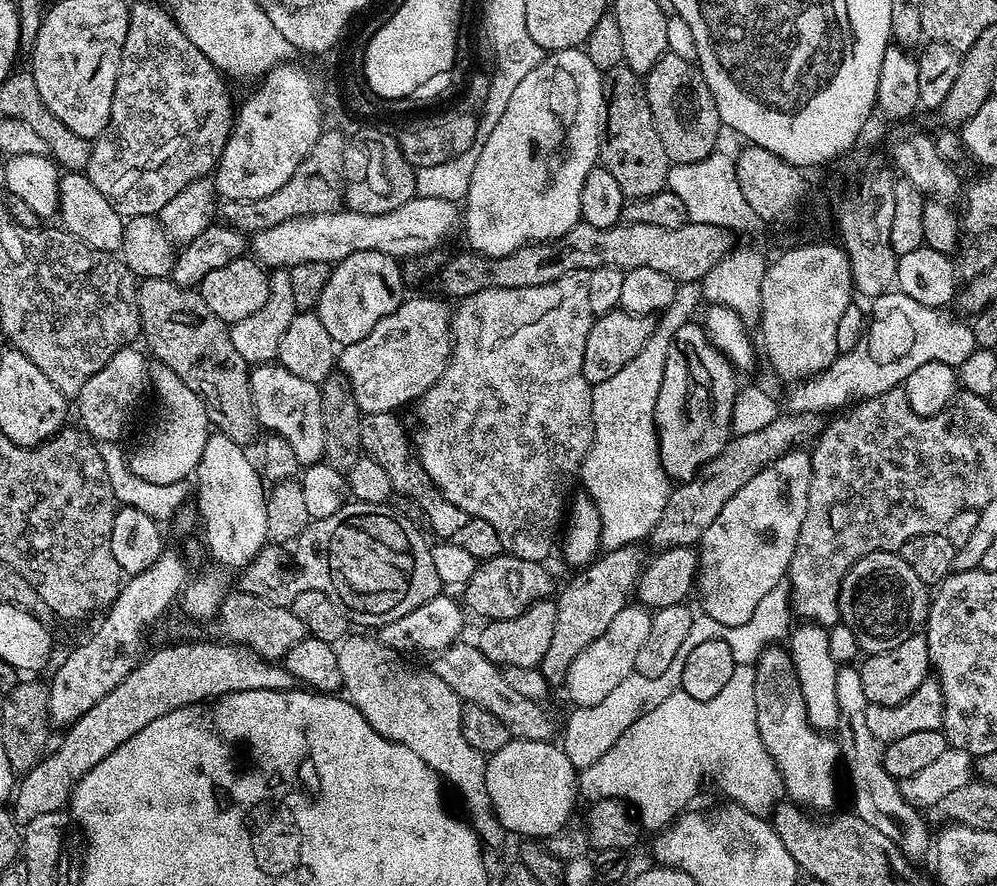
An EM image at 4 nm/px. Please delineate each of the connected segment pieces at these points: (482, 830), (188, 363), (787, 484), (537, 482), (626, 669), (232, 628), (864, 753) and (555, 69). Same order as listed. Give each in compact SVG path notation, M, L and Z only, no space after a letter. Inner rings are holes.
M351 633L337 645L338 666L341 667L343 691L370 726L390 741L414 750L418 758L441 779L456 786L468 808L469 825L485 844L496 844L504 831L492 812L486 793L485 753L474 750L461 733L464 709L460 696L447 686L430 668L410 666L405 657L386 646L377 637Z
M169 277L143 279L137 290L137 304L138 314L141 316L140 331L142 340L148 343L147 351L153 357L156 355L155 359L159 363L175 372L178 378L202 400L202 405L210 413L215 431L221 432L223 436L238 442L241 446L249 446L248 444L252 443L255 445L262 429L254 410L250 366L244 361L242 354L234 350L234 342L230 342L228 333L229 325L220 320L218 314L210 310L210 306L206 306L197 289L180 287Z
M793 450L783 452L774 462L767 464L762 471L754 474L722 511L718 518L702 534L698 545L698 567L696 570L695 595L700 595L699 611L723 626L738 627L749 622L757 609L758 602L780 579L787 577L790 558L798 542L798 530L802 530L802 518L806 518L806 502L810 494L812 477L812 458L807 451Z
M583 268L582 270L574 270L570 274L562 274L562 278L550 282L546 286L530 286L529 288L487 288L486 290L478 290L478 294L470 294L469 296L463 297L463 299L457 303L460 305L455 305L454 311L451 313L451 360L448 362L445 372L438 378L436 384L430 386L424 395L416 400L414 404L414 408L416 408L416 420L420 423L420 429L414 432L414 447L416 457L422 462L426 474L430 474L434 486L438 486L438 490L442 490L442 494L446 498L450 498L450 502L454 502L454 506L458 506L458 510L462 510L469 518L477 516L486 522L490 522L490 526L494 526L494 530L498 530L498 538L502 538L504 552L509 556L517 556L518 558L526 558L527 560L539 560L541 562L547 561L547 556L552 552L552 543L554 543L555 540L557 543L558 533L561 531L562 521L566 516L566 505L570 500L568 491L571 490L572 483L574 485L577 483L584 456L592 448L592 439L594 438L594 418L592 417L593 385L588 384L586 382L586 374L582 374L582 354L586 354L586 338L590 334L590 326L594 319L594 313L590 310L590 278L588 277L588 273L589 269Z
M629 603L615 616L614 622L606 626L606 630L590 646L570 662L570 670L564 676L564 684L568 688L568 696L576 706L594 706L594 702L602 702L622 678L631 674L636 666L638 650L642 650L642 642L646 642L646 634L650 634L653 613L639 603Z
M239 590L229 591L224 597L218 609L220 618L220 632L225 641L242 644L245 648L256 652L264 660L273 662L283 661L284 655L305 636L302 622L292 613L291 607L283 604L271 604L269 600L263 600L257 596L251 596L249 592Z
M840 666L835 683L837 694L838 722L834 739L840 745L843 767L848 767L848 780L852 783L852 792L856 795L855 815L862 818L869 826L874 826L886 834L894 843L907 845L912 831L916 828L916 819L922 816L921 809L910 806L902 798L900 785L890 774L886 774L884 753L880 741L874 738L873 732L866 723L866 706L868 699L862 690L862 678L859 667Z
M567 48L547 53L543 62L534 66L534 70L530 70L530 74L526 74L522 82L518 82L514 94L510 94L510 103L506 106L502 118L498 118L494 130L490 130L490 134L483 137L479 145L478 162L474 162L474 174L470 174L468 179L468 193L462 201L462 232L468 235L467 247L471 251L480 256L502 258L506 254L514 254L514 250L527 244L536 244L540 240L557 240L559 236L569 232L575 224L581 223L582 182L586 182L586 174L590 174L590 170L597 167L600 158L600 137L604 135L605 107L606 89L601 69L596 68L594 62L590 62L588 55L580 48Z

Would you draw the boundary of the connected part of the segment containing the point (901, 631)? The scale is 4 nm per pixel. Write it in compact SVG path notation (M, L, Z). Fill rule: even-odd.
M871 552L856 560L854 566L850 566L850 570L842 578L838 594L840 619L846 626L850 626L850 630L854 630L856 641L868 654L894 650L898 642L906 642L906 638L917 635L925 627L929 603L929 585L924 584L896 552Z

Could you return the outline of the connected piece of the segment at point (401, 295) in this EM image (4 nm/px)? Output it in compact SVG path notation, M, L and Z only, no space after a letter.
M374 250L350 254L350 258L342 258L335 264L326 282L326 290L322 290L322 298L318 298L314 311L322 326L326 326L326 334L330 334L337 346L361 342L382 318L398 309L406 299L405 273L402 268L400 273L396 264L399 264L397 257Z

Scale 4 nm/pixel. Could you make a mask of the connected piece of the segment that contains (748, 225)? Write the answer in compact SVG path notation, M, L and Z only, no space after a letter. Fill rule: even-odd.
M723 150L710 153L706 158L689 164L672 164L668 169L667 191L678 194L686 205L686 214L694 224L709 224L727 228L733 233L748 232L758 224L754 210L746 202L738 186L736 161Z

